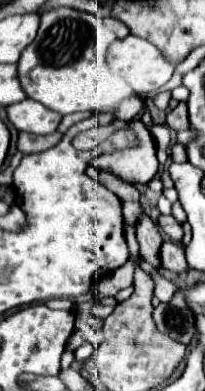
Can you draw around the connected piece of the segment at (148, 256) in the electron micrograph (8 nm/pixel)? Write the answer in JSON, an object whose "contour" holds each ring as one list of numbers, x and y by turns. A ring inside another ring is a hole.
{"contour":[[142,215,138,225,136,225,136,237,140,243,140,253,142,257,160,269,160,243,164,243,158,227,152,223,148,215]]}

